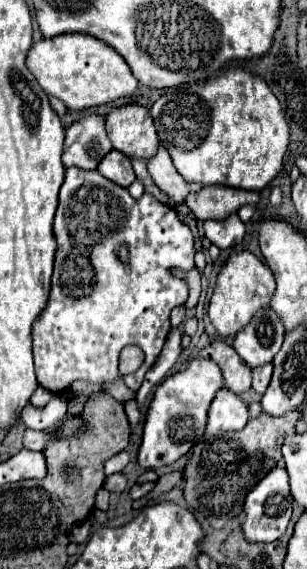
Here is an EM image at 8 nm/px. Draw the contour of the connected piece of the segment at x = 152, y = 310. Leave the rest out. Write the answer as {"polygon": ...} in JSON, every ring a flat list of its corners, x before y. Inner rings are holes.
{"polygon":[[66,169,66,179,64,185,60,189,60,203,58,203,58,211,54,217,54,239,58,243,56,249,56,261,54,261,54,273,52,273,52,283,50,283,50,295,48,295,48,305,46,309,40,313,40,317,36,317,34,325,32,325,32,339,34,339,34,365,36,365,36,377,38,383,42,387,46,387,52,393,62,393,72,381,90,381,90,383,104,383,104,381,114,381,118,377,118,355,126,345,138,345,144,351,144,363,142,367,134,373,134,375,126,375,124,383,132,389,138,391,144,379,144,373,154,365,154,361,158,359,158,353,166,341,166,335,170,331,170,311,178,305,184,305,188,299,188,285,182,279,176,279,172,275,172,269,184,269,190,271,194,267,194,237,192,231,178,219,174,207,164,205,160,201,156,201,152,195,142,195,140,199,132,199,128,189,114,185,112,181,108,181,106,177,102,177,98,171,84,171,84,169]]}

